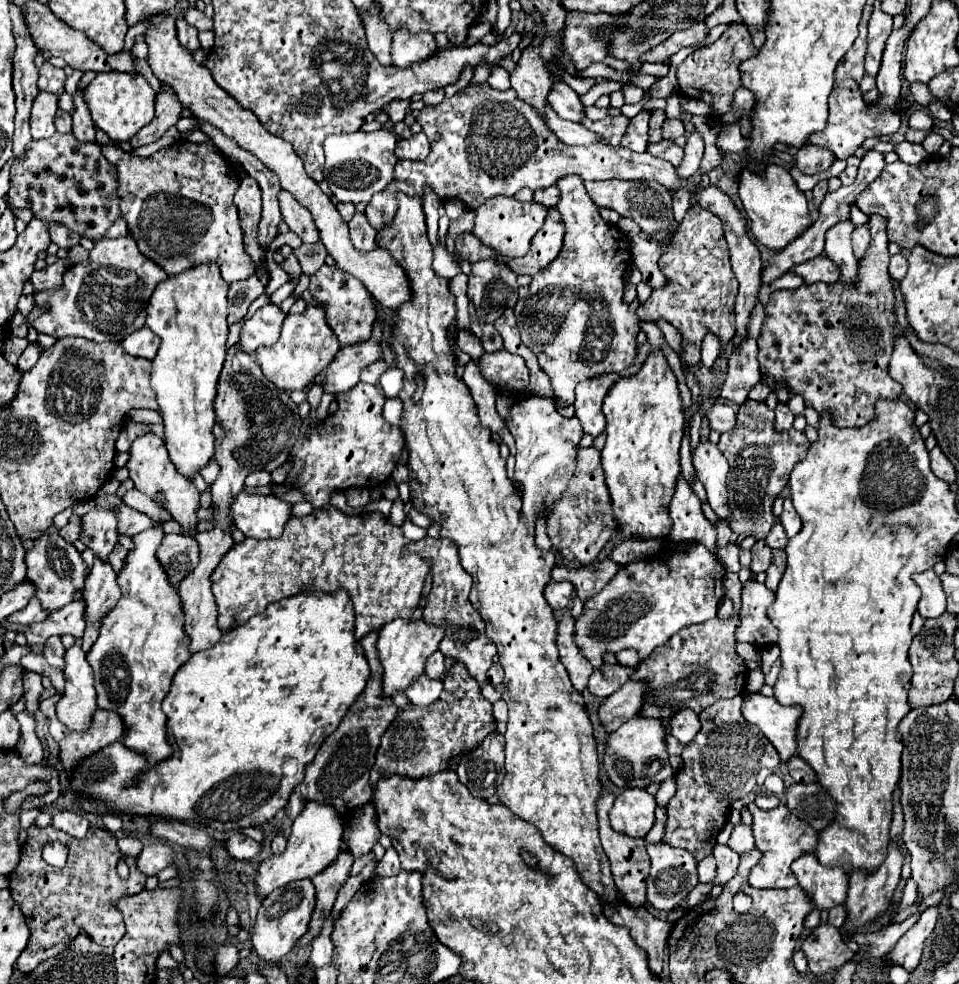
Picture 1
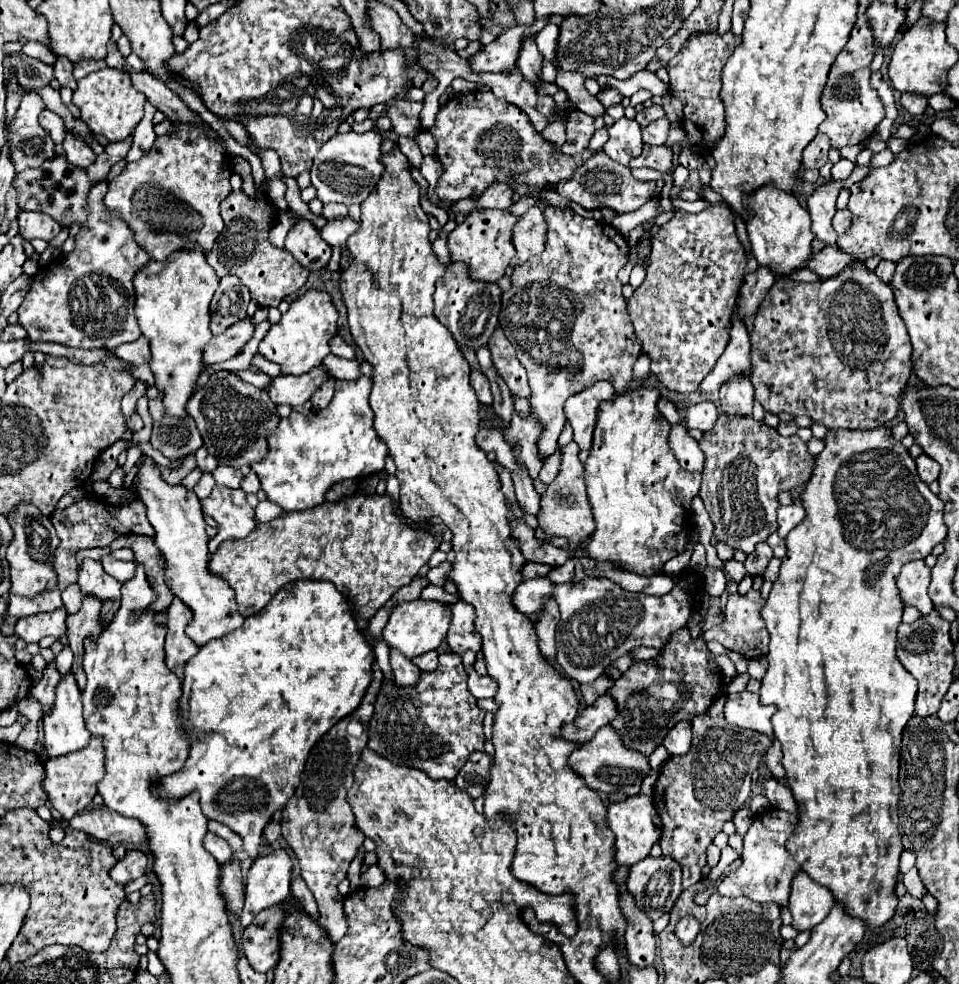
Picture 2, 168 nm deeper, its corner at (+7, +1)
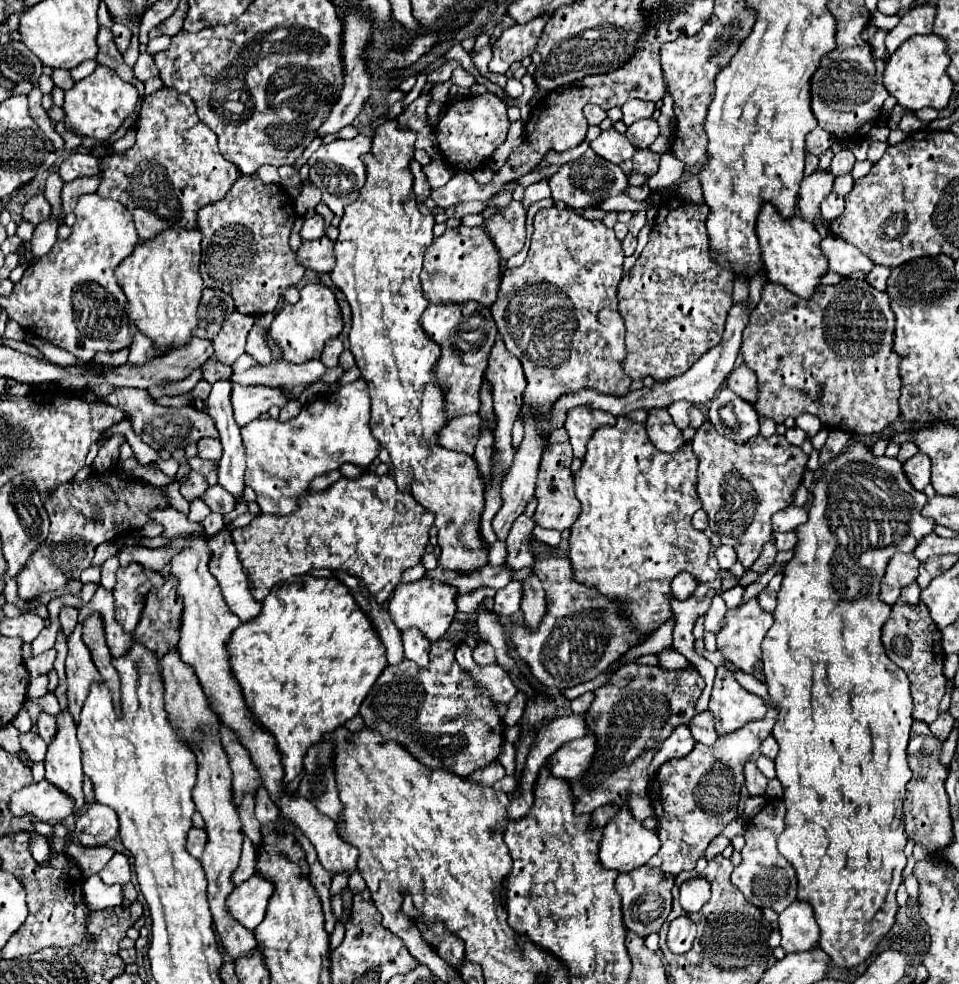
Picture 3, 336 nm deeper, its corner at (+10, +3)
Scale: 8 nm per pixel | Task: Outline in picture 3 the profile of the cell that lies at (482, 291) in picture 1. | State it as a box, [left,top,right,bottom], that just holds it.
[421,301,497,419]

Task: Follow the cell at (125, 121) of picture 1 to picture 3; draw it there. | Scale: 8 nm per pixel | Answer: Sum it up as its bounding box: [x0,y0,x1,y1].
[63,65,139,141]

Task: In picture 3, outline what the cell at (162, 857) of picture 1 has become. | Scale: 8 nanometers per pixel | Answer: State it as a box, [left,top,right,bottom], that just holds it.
[99,853,131,885]

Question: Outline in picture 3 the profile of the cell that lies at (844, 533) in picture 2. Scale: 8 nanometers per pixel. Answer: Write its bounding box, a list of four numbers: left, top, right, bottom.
[763,441,935,967]

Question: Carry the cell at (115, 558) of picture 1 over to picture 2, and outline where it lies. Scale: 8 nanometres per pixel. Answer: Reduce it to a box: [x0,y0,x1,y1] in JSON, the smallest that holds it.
[102,555,136,583]

